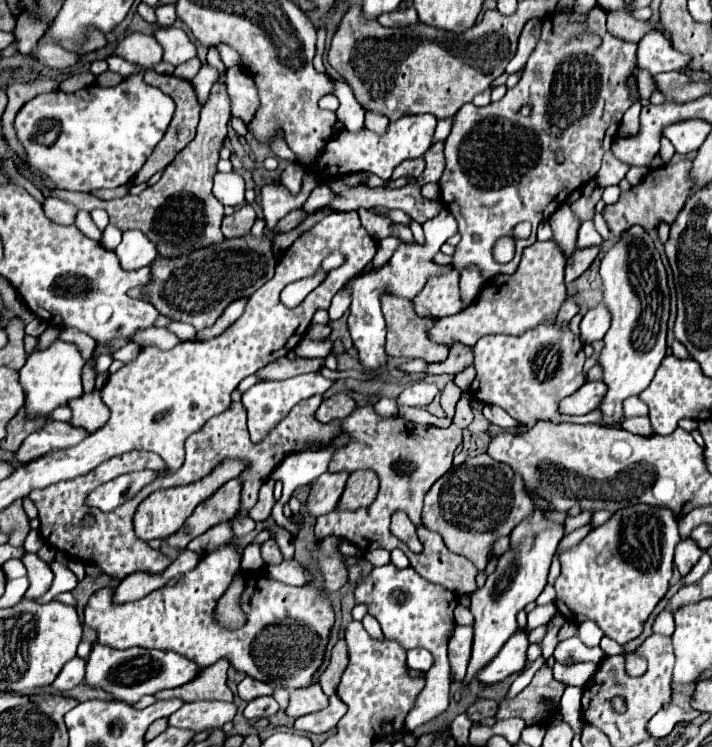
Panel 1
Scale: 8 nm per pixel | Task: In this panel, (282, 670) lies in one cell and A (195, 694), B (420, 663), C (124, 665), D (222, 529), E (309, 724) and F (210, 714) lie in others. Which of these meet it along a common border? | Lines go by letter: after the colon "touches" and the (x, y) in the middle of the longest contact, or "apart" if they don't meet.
A: touches (217, 662)
B: apart
C: touches (152, 648)
D: touches (217, 546)
E: apart
F: apart

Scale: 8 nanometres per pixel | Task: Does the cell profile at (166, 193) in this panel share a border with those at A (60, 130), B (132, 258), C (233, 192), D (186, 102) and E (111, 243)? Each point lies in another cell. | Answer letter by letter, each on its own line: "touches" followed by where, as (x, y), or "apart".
A: touches (73, 191)
B: touches (147, 235)
C: touches (212, 191)
D: touches (190, 141)
E: touches (116, 226)

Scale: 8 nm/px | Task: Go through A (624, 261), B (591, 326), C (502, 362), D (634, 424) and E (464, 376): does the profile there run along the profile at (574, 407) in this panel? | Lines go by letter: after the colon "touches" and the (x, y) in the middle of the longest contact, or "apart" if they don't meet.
A: touches (604, 393)
B: apart
C: touches (564, 398)
D: apart
E: apart

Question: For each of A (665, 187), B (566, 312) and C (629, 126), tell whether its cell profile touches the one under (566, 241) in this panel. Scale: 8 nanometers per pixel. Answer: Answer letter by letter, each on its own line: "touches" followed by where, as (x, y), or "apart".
A: apart
B: apart
C: apart

